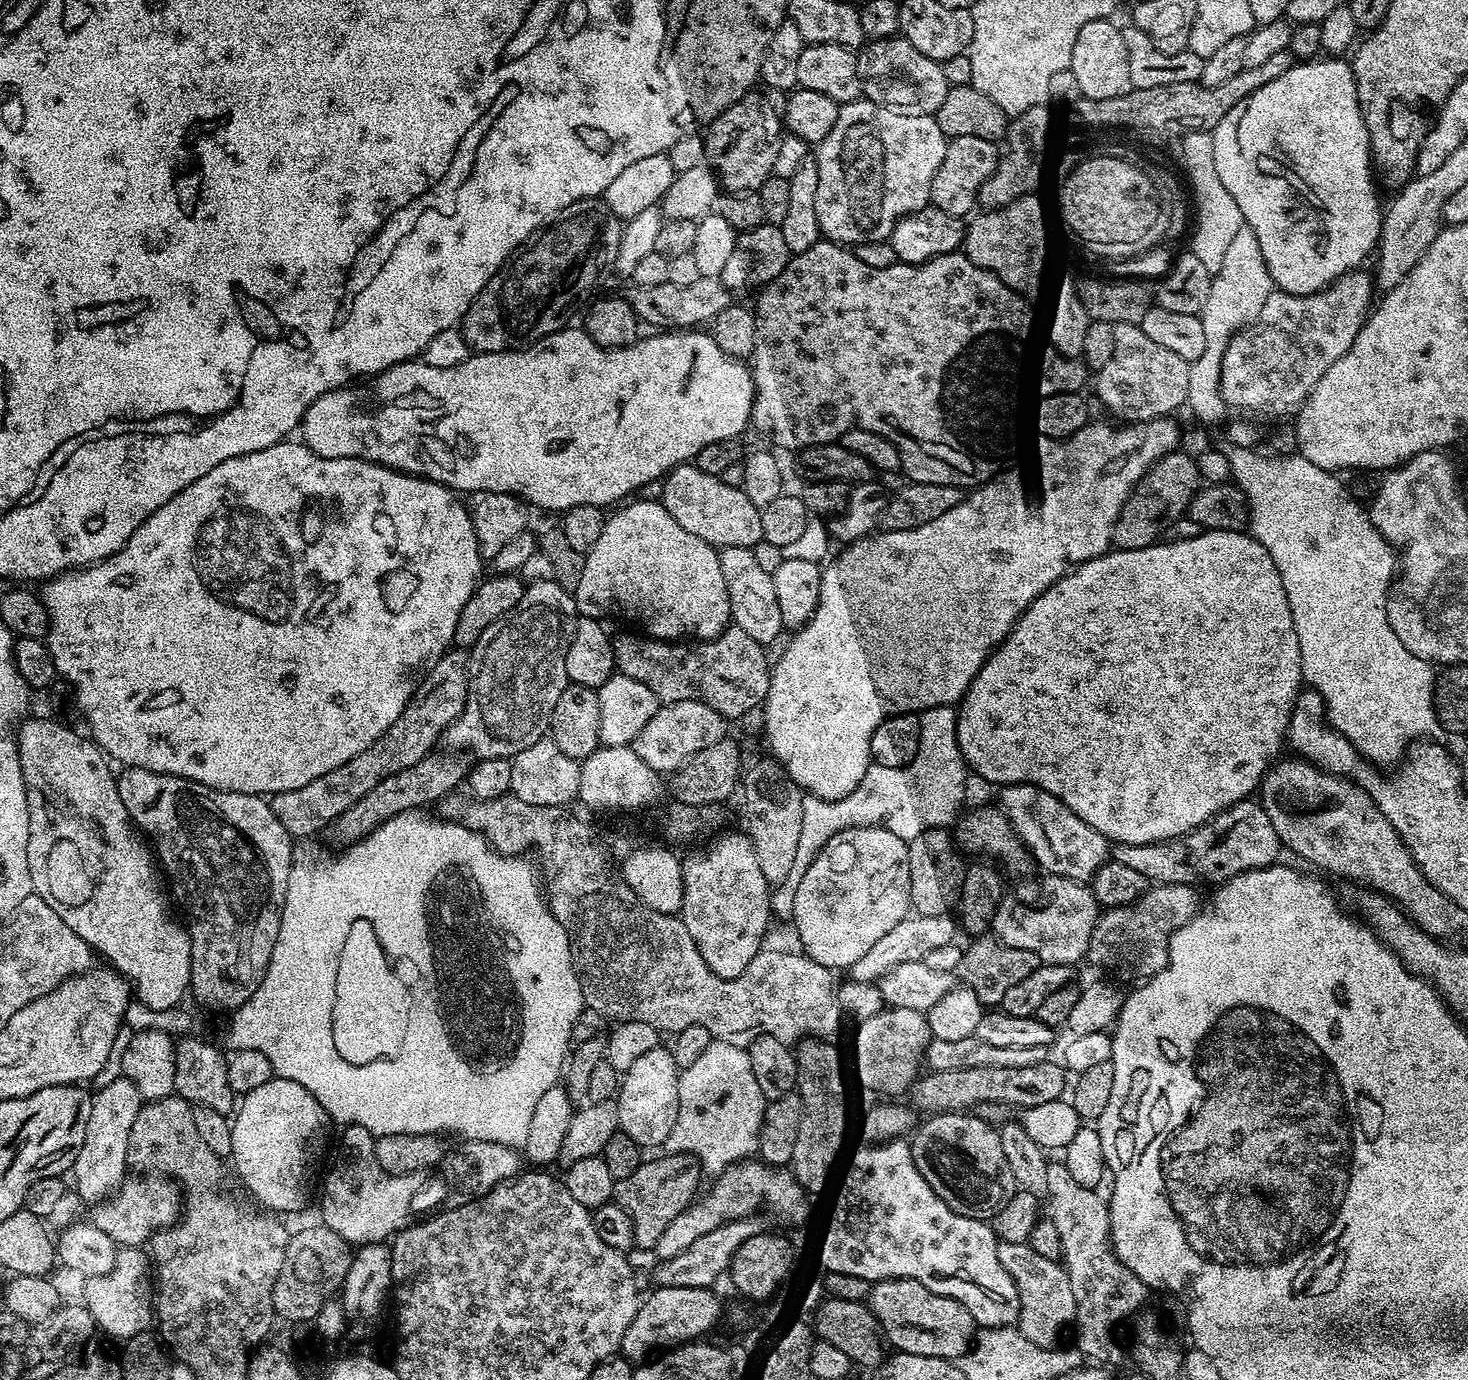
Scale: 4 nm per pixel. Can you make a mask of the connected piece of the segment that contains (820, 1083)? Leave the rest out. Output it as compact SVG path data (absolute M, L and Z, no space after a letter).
M808 1038L794 1052L794 1088L800 1102L800 1125L792 1139L790 1171L809 1193L820 1192L827 1186L828 1175L844 1148L844 1135L848 1132L848 1088L844 1085L840 1056L834 1045L824 1043L828 1042Z

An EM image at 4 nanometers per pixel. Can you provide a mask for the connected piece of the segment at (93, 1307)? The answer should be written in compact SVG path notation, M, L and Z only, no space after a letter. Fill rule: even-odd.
M121 1247L116 1264L106 1274L90 1276L83 1281L82 1303L90 1310L97 1329L108 1336L117 1336L120 1342L139 1337L154 1320L154 1292L150 1287L150 1260L139 1247Z

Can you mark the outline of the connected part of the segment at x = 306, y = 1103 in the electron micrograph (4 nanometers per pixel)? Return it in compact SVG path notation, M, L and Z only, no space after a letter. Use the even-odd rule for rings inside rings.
M279 1078L268 1080L264 1085L258 1086L253 1092L245 1095L240 1101L238 1107L235 1109L234 1119L231 1121L232 1154L230 1157L231 1163L236 1163L236 1170L234 1166L234 1172L238 1177L239 1183L247 1188L261 1205L264 1203L268 1207L265 1209L271 1210L273 1213L281 1214L280 1212L298 1211L308 1200L308 1163L315 1158L316 1148L320 1148L324 1144L324 1127L330 1124L328 1113L325 1112L324 1107L314 1098L314 1094L310 1094L310 1090L306 1090L298 1082L294 1082L293 1080L281 1080Z

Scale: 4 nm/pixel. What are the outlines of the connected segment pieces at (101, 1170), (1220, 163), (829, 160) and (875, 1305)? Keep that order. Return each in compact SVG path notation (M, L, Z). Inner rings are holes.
M127 1078L116 1079L105 1088L97 1091L92 1096L92 1113L86 1126L86 1138L82 1150L78 1154L74 1165L76 1172L76 1184L74 1180L74 1192L84 1200L100 1202L109 1194L115 1193L125 1179L126 1161L128 1159L128 1139L130 1138L130 1126L134 1126L134 1118L139 1114L142 1107L142 1097L139 1087L134 1080Z
M1323 59L1317 64L1297 63L1294 70L1262 86L1230 109L1211 133L1217 174L1221 176L1221 182L1225 184L1226 190L1237 200L1247 227L1251 228L1259 238L1260 248L1264 251L1264 260L1268 264L1268 272L1272 275L1275 287L1285 288L1286 291L1292 292L1293 297L1323 293L1325 289L1347 276L1349 272L1359 269L1363 265L1360 263L1371 254L1372 247L1374 247L1374 252L1377 245L1381 243L1382 210L1380 214L1380 200L1376 197L1375 186L1372 185L1374 153L1370 147L1364 113L1360 110L1360 100L1356 96L1356 82L1349 65L1345 61L1343 64L1343 59Z
M861 98L852 100L849 104L843 105L838 114L838 122L834 122L834 130L826 134L826 138L818 146L818 154L815 153L816 169L818 170L818 194L816 195L816 213L818 214L818 226L821 233L827 239L845 246L855 246L858 244L875 244L889 239L892 225L901 216L909 216L911 212L916 212L919 208L929 207L932 199L932 179L942 166L942 158L948 149L948 140L942 130L936 125L932 116L911 116L908 112L901 112L894 108L886 108L883 104L876 104L870 99Z
M915 1279L877 1280L871 1285L870 1307L896 1352L956 1360L969 1351L974 1321L972 1308L959 1304L953 1296L935 1293L924 1282Z

